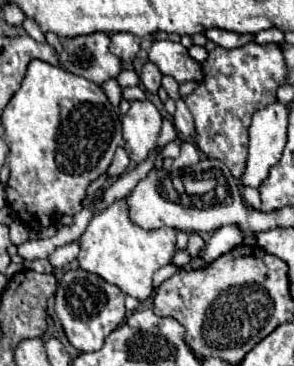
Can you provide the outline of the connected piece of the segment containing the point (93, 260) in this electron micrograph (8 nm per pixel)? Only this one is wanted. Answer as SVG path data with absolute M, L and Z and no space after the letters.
M126 198L112 202L108 208L98 212L86 232L80 238L78 264L82 270L98 274L110 284L116 284L124 294L138 298L140 302L152 294L152 276L158 268L168 264L176 254L176 230L142 230L130 222Z

